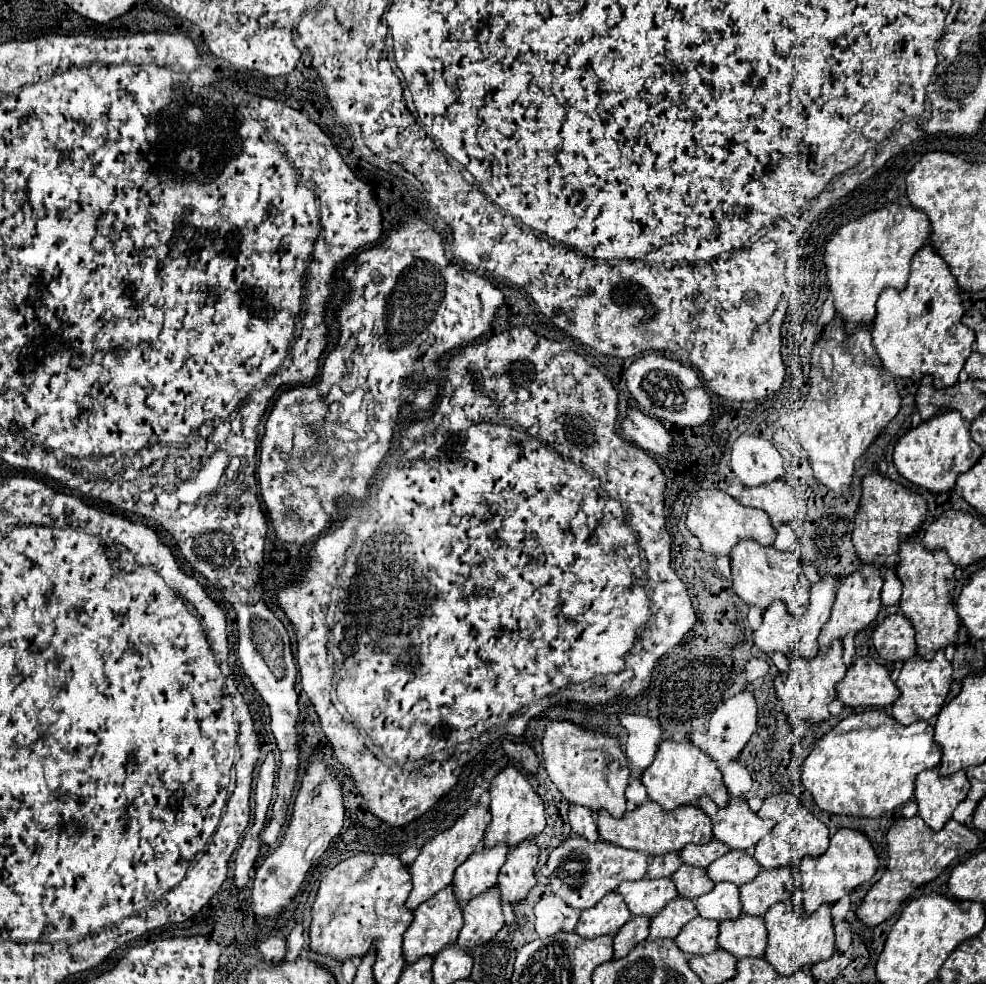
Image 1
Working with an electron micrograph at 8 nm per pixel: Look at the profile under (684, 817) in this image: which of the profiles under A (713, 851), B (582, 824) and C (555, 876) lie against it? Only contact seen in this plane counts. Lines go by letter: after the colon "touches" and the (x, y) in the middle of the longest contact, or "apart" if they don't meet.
A: touches (695, 843)
B: touches (597, 825)
C: touches (625, 847)

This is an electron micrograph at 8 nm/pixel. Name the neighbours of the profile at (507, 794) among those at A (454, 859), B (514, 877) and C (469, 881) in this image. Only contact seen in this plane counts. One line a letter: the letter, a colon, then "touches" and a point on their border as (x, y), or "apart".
A: touches (486, 826)
B: touches (519, 842)
C: touches (496, 844)

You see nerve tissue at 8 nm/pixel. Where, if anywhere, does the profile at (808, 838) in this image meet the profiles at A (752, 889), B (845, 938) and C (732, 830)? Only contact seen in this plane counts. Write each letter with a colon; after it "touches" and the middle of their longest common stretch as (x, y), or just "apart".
A: touches (779, 866)
B: apart
C: touches (769, 831)

